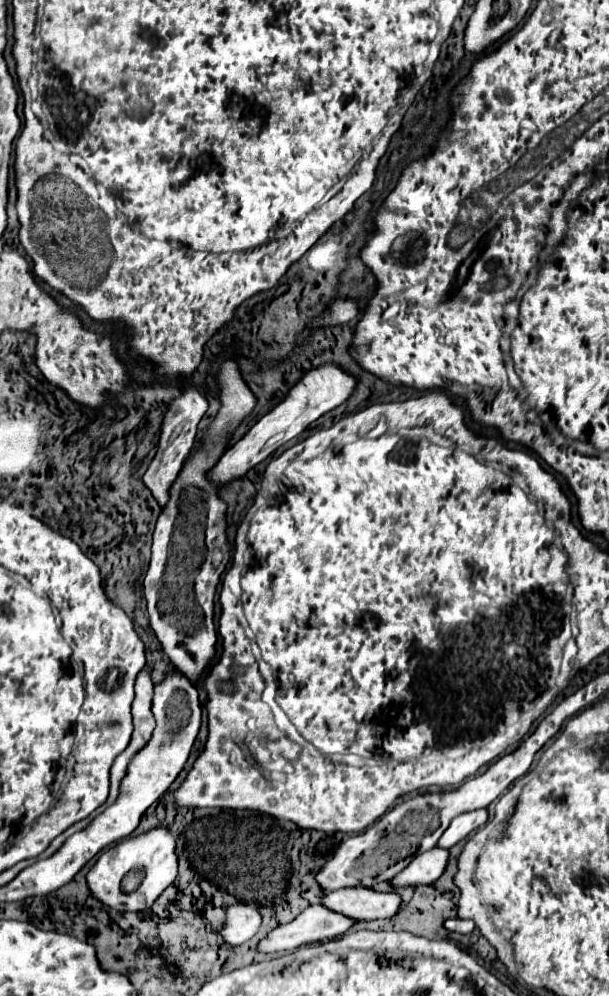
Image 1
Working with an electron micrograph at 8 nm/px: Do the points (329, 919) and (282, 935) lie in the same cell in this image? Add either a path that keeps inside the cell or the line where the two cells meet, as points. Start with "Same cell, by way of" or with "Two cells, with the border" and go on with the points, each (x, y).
Same cell, by way of (305, 928)

